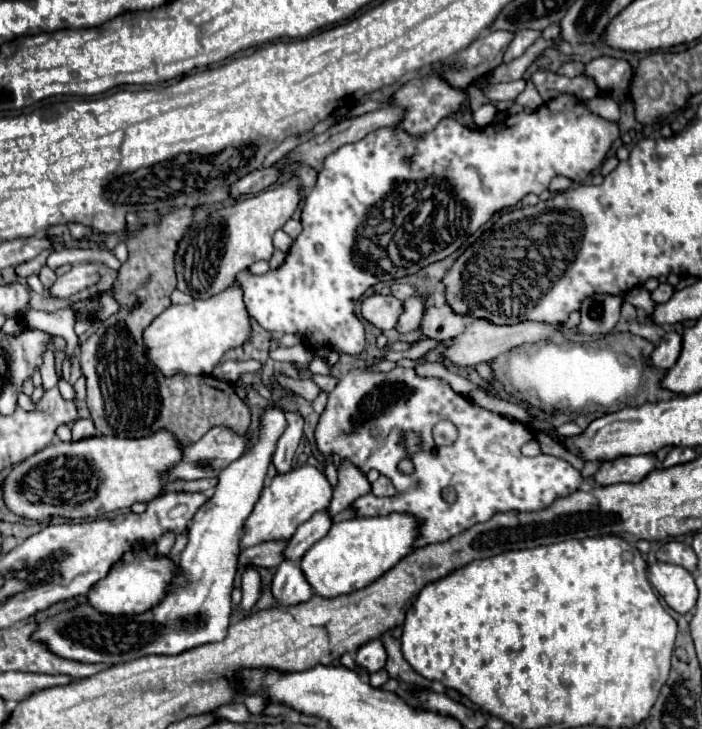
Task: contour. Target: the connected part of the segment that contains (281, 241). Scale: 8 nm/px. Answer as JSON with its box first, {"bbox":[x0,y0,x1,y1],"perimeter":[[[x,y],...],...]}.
{"bbox":[273,229,293,252],"perimeter":[[[282,229],[277,230],[273,235],[273,244],[276,249],[287,252],[293,243],[293,239],[289,237]]]}

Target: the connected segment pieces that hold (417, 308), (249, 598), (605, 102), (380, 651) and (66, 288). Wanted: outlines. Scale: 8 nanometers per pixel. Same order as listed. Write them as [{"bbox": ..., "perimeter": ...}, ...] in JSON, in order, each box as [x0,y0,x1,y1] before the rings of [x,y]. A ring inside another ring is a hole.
[{"bbox":[396,297,424,335],"perimeter":[[[420,297],[406,299],[404,301],[404,313],[398,319],[396,331],[400,331],[404,335],[404,333],[410,333],[410,331],[418,329],[418,323],[422,319],[422,311],[424,311],[424,301]]]},{"bbox":[236,567,260,617],"perimeter":[[[248,567],[242,575],[242,603],[236,615],[244,617],[254,607],[258,597],[260,597],[260,575],[252,567]]]},{"bbox":[587,95,620,123],"perimeter":[[[599,95],[587,102],[587,108],[590,112],[599,115],[605,120],[619,123],[620,109],[613,99]]]},{"bbox":[356,639,386,675],"perimeter":[[[374,639],[356,651],[356,665],[368,671],[370,675],[384,669],[384,663],[386,663],[386,651],[380,639]]]},{"bbox":[48,263,100,299],"perimeter":[[[96,263],[74,265],[68,273],[64,273],[62,277],[58,277],[54,281],[54,285],[48,291],[48,297],[52,297],[52,299],[72,299],[80,291],[96,285],[98,281],[100,281],[100,275],[98,275]]]}]

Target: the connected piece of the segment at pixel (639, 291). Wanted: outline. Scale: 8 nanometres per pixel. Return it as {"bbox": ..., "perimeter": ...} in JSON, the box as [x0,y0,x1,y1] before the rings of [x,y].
{"bbox":[624,287,656,313],"perimeter":[[[634,287],[634,289],[626,291],[626,293],[624,293],[624,301],[632,303],[634,307],[640,307],[640,309],[644,309],[646,313],[652,313],[652,311],[656,309],[656,303],[652,301],[650,293],[648,293],[644,287]]]}

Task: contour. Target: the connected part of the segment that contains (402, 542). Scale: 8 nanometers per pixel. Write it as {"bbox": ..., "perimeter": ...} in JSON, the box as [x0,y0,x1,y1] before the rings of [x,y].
{"bbox":[300,513,418,599],"perimeter":[[[390,513],[386,517],[356,517],[332,523],[328,535],[314,543],[300,559],[300,569],[304,571],[304,577],[314,593],[324,599],[358,591],[376,581],[412,551],[416,523],[418,521],[406,513]]]}

